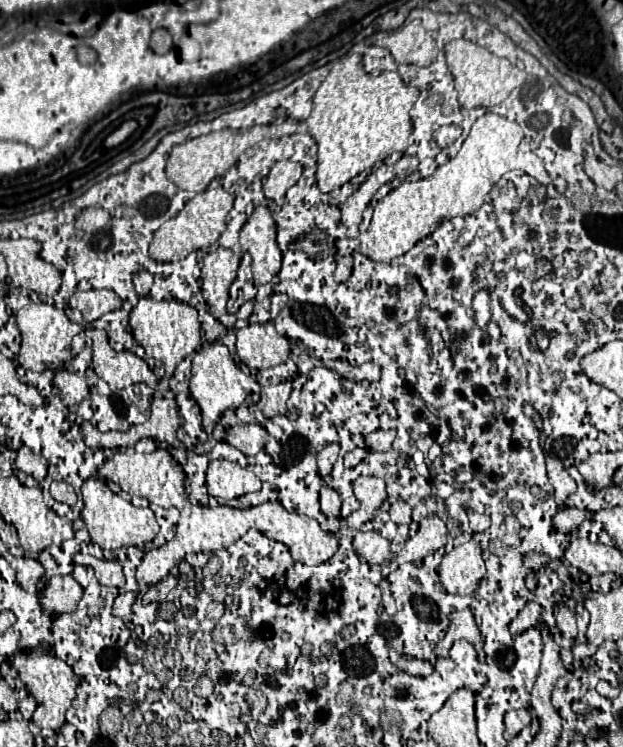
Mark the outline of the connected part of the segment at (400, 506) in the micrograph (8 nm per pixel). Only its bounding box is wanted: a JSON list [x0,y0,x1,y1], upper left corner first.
[389,501,412,524]

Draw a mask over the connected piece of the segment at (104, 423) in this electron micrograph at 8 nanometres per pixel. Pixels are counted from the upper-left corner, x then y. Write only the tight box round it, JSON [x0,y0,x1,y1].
[75,379,132,432]

